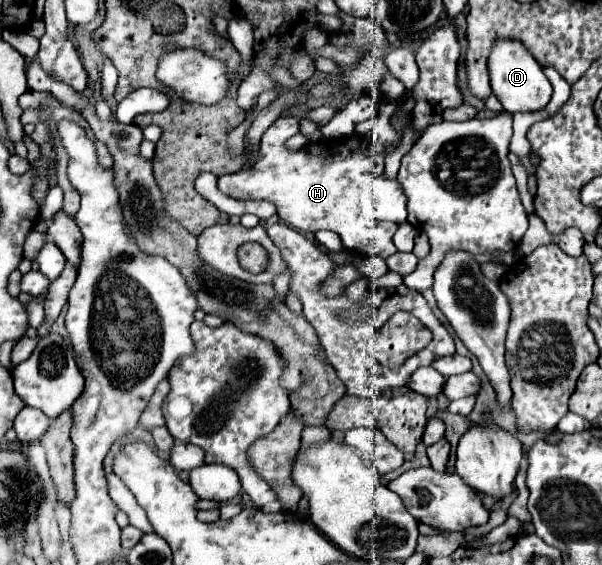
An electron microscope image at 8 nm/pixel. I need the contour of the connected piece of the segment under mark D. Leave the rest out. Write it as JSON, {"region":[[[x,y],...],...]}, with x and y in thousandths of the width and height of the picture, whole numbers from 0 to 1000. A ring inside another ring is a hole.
{"region":[[[826,71],[819,81],[819,92],[812,99],[812,135],[816,135],[816,156],[819,166],[836,184],[836,195],[855,202],[855,198],[892,198],[902,195],[919,166],[919,156],[902,131],[892,106],[875,92],[875,85],[865,74],[855,71]]]}

